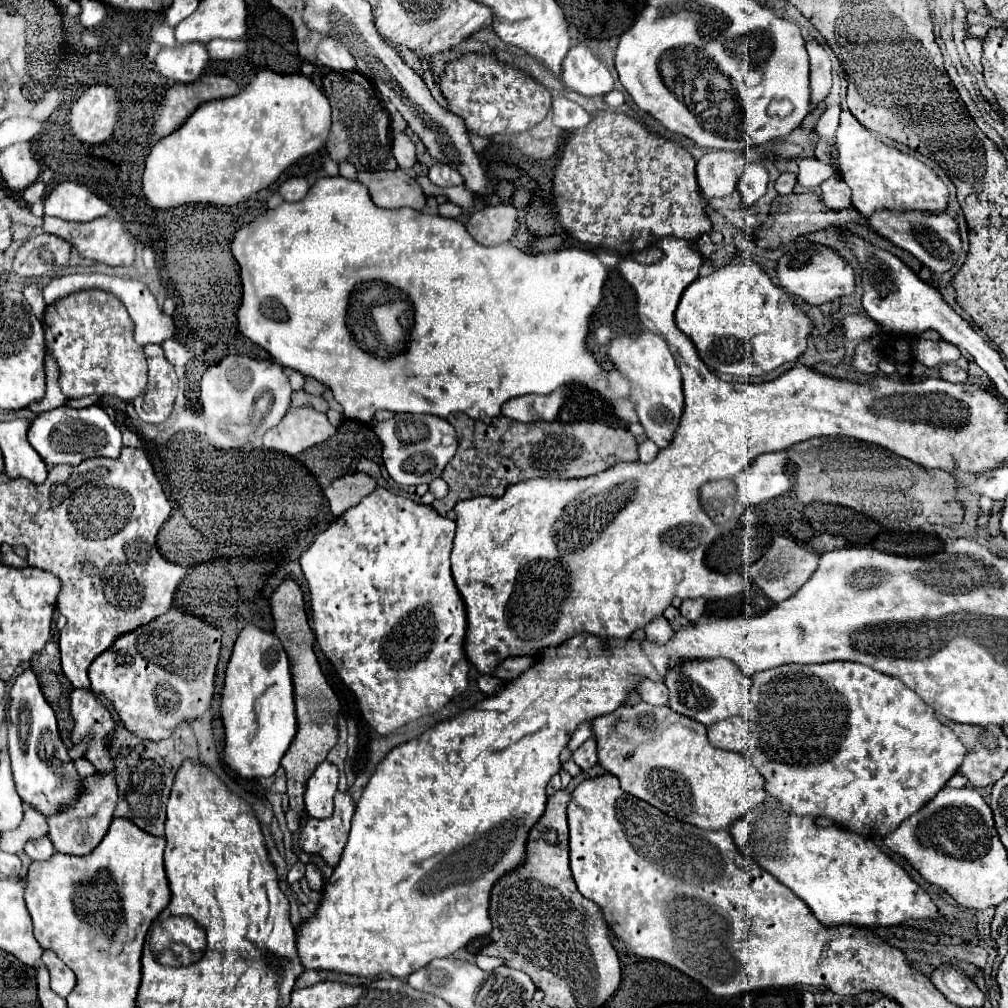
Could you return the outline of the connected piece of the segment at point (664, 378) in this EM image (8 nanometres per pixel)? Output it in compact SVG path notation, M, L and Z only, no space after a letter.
M640 330L638 333L626 333L618 335L614 340L615 345L608 351L608 356L612 356L611 360L615 368L618 368L626 378L630 378L632 382L632 392L630 392L630 400L636 404L636 412L640 418L640 424L646 428L646 434L652 442L656 442L660 448L662 446L670 446L674 432L680 426L680 416L684 410L684 392L682 392L682 376L680 370L676 366L676 360L668 348L668 344L654 332L648 330Z

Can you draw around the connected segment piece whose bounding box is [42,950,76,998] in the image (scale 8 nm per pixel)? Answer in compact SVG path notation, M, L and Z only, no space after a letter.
M50 950L44 952L42 962L44 962L44 964L48 966L48 970L50 970L52 990L54 990L58 996L66 998L66 996L72 992L74 984L76 984L76 976L66 968L66 964L64 964L62 960L58 960L58 956L56 956L54 952L50 952Z

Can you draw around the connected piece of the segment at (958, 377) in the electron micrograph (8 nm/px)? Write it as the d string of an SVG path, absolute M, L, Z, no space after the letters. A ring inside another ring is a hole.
M946 364L946 366L942 366L940 374L942 374L942 378L948 380L948 382L966 382L966 380L968 380L968 370L964 370L964 368L956 366L956 364Z

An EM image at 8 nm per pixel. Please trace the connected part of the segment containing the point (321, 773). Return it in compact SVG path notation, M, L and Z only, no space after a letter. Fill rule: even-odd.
M322 762L316 766L314 774L306 784L306 810L314 818L328 818L334 810L332 798L338 786L338 768L332 762Z

